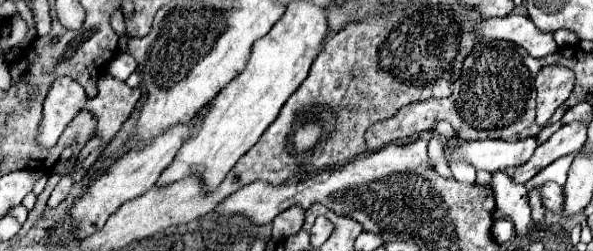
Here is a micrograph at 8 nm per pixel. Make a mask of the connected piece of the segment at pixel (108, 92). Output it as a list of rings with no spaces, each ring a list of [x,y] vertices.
[[[110,73],[100,77],[98,95],[86,101],[84,109],[96,117],[98,123],[94,129],[94,137],[100,137],[102,145],[108,145],[110,139],[118,133],[122,123],[130,117],[138,99],[140,89],[130,89]]]

